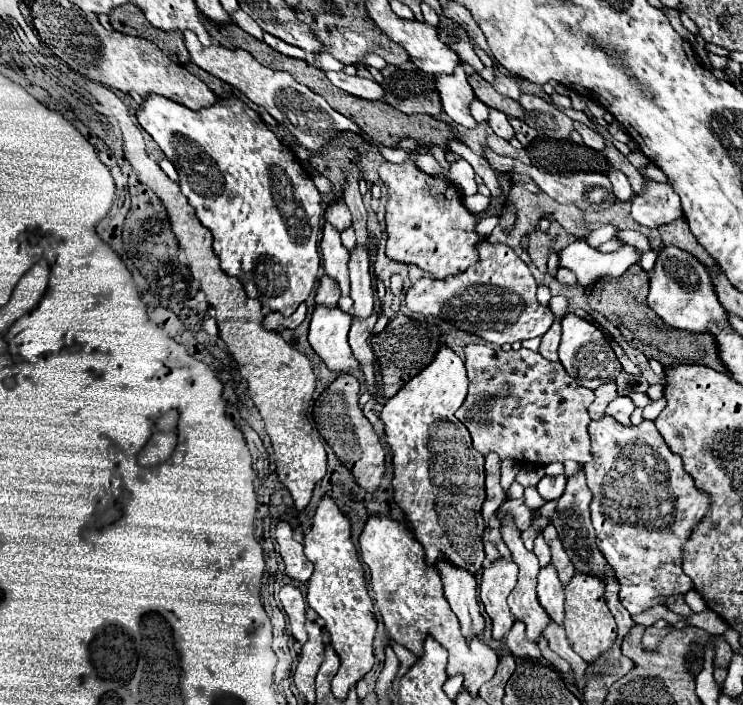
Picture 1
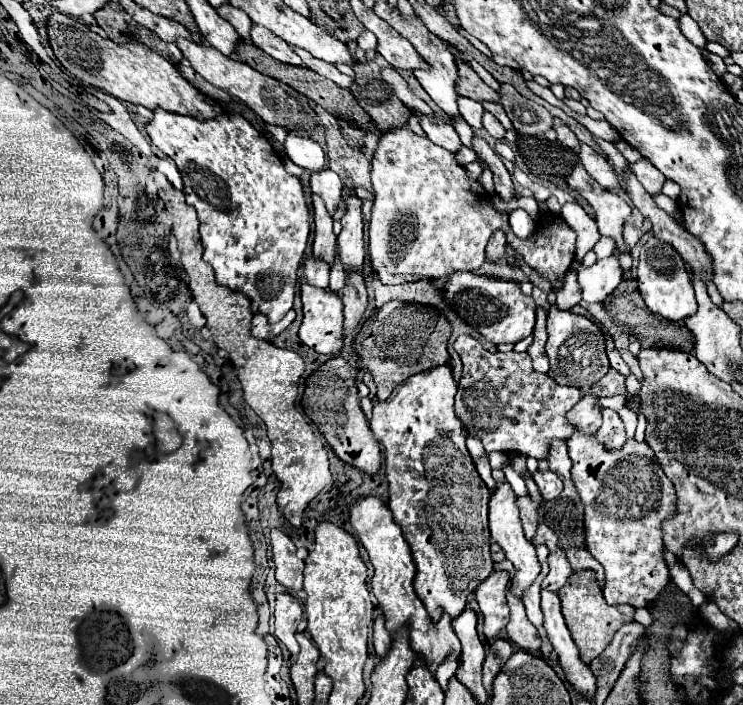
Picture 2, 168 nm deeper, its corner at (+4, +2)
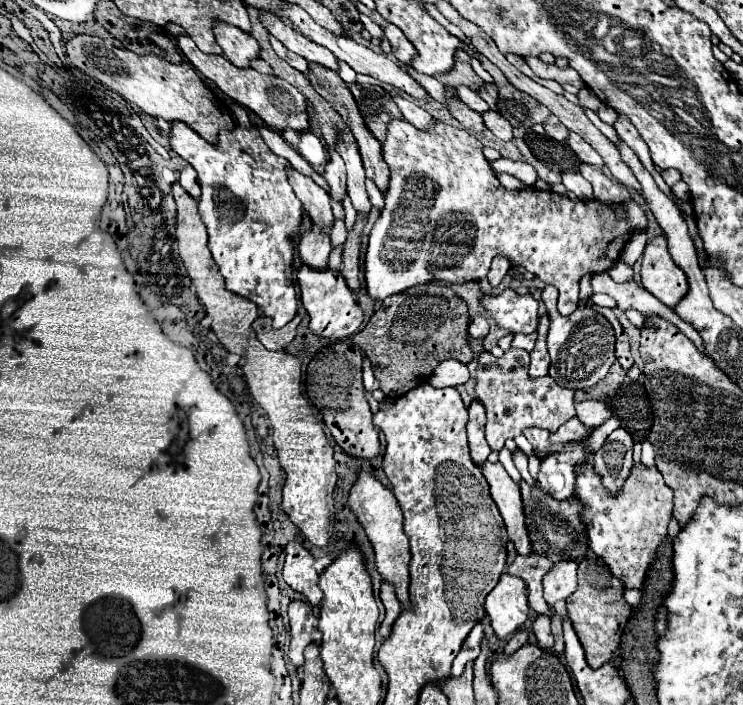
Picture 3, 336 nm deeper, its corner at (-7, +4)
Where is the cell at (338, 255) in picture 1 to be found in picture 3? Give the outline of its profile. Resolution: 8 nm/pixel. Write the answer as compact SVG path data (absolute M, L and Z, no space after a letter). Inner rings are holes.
M288 165L288 181L290 181L296 197L302 201L304 209L312 217L314 225L318 225L318 227L314 227L314 231L326 233L334 221L332 209L330 209L330 195L322 187L318 187L310 177L298 173L290 165Z

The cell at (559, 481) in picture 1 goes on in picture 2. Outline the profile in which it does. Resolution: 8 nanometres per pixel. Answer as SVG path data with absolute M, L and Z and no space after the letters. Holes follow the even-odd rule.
M553 471L535 473L533 479L535 479L535 483L537 483L537 487L539 487L539 493L543 495L545 501L555 499L555 497L563 491L563 483L561 483L561 479L559 479Z

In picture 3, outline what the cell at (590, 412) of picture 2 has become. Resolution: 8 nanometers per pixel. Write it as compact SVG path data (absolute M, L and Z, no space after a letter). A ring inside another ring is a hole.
M572 417L570 421L566 421L556 433L550 435L550 443L556 445L556 443L568 443L568 441L580 441L584 439L592 429L588 429L586 425L582 425L576 417Z

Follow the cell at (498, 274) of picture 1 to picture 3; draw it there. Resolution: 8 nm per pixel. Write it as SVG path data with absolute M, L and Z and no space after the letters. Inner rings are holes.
M512 289L500 295L484 295L484 309L510 333L534 333L538 325L538 301L532 295L516 295Z

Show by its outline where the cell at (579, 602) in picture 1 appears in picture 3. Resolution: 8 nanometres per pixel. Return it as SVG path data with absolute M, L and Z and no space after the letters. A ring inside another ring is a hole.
M588 553L578 563L578 591L572 593L572 597L568 597L566 603L568 603L568 617L584 647L586 661L592 669L598 669L616 657L622 631L632 613L632 607L624 601L622 593L624 585L610 573L610 569L604 565L604 561L600 561L600 557Z

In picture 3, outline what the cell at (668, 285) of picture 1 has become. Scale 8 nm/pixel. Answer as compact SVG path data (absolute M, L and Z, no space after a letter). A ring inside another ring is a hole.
M654 237L646 243L640 275L642 287L668 307L676 305L676 301L688 291L684 271L668 257L664 237Z

